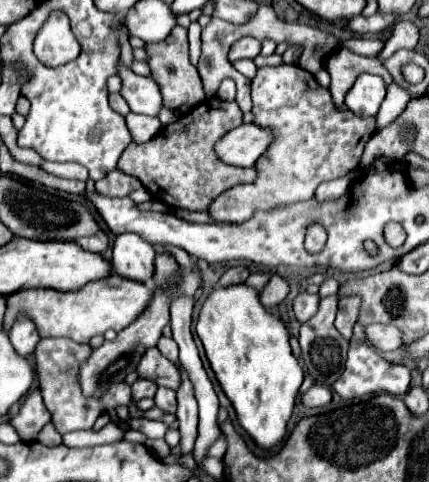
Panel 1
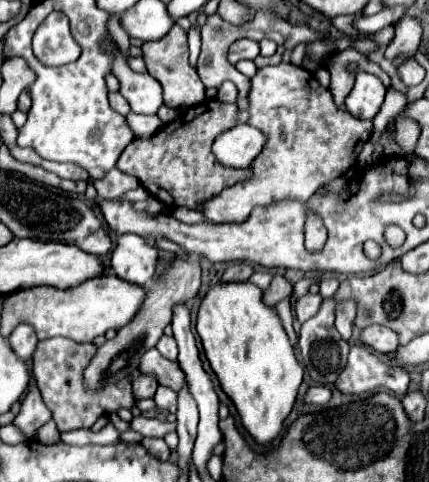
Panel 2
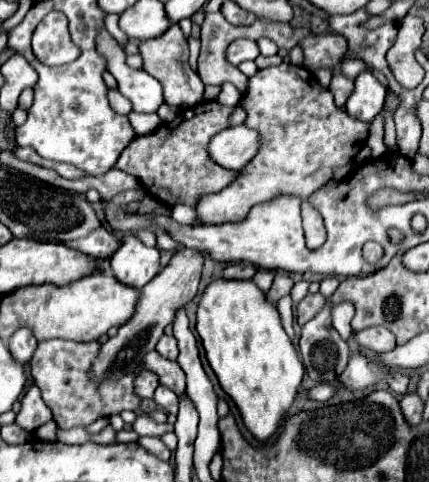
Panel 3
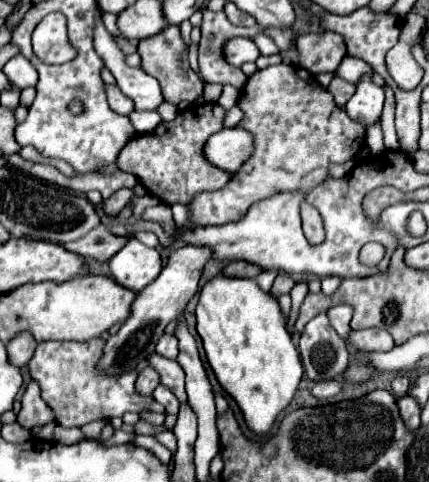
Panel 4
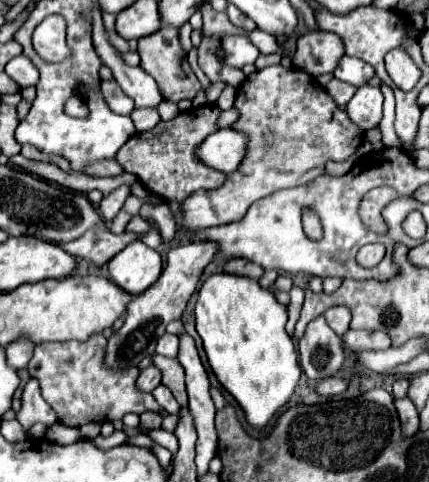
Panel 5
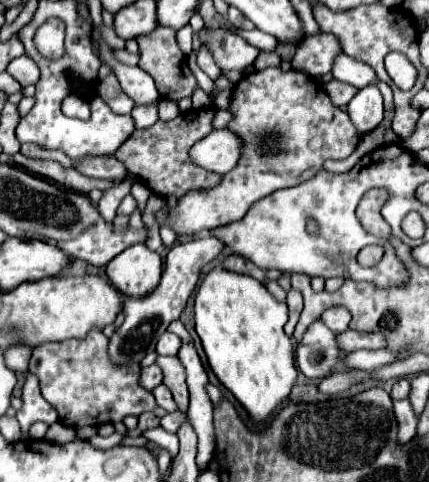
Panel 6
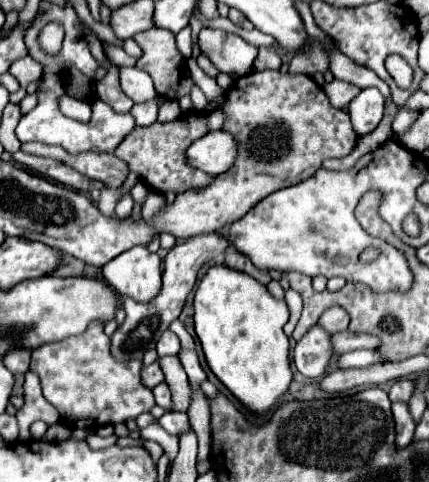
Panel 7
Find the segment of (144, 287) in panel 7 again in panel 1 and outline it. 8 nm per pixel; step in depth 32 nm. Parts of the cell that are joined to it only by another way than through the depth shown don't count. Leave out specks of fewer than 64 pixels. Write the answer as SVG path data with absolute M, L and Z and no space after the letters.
M120 234L112 244L116 274L136 282L148 282L154 272L154 246L136 234Z

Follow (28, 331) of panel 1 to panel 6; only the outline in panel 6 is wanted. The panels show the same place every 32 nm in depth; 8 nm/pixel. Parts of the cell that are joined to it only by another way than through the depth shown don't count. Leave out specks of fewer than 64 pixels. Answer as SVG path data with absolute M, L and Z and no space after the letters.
M14 344L4 352L6 366L12 368L14 372L26 372L30 356L32 356L32 348L28 348L28 344Z

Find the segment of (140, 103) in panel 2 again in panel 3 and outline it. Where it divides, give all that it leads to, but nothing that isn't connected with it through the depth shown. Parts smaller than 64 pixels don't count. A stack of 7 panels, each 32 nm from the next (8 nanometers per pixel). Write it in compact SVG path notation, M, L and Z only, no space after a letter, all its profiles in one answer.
M102 30L100 32L100 36L98 36L98 52L100 54L104 54L106 56L106 60L108 60L108 70L110 70L110 74L118 80L118 90L132 102L132 110L134 112L156 112L158 110L158 106L164 102L162 100L162 86L160 86L160 82L156 80L156 78L152 78L148 72L144 72L144 70L132 70L128 64L126 64L126 54L124 54L124 50L120 48L120 44L106 32L106 30Z

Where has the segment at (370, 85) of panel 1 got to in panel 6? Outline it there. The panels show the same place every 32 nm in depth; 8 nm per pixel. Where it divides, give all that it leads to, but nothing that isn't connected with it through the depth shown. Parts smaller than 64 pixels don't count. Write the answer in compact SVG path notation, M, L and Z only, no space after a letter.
M364 86L358 90L358 94L348 104L348 116L358 128L358 132L368 134L378 128L378 124L384 118L382 108L382 94L376 86Z

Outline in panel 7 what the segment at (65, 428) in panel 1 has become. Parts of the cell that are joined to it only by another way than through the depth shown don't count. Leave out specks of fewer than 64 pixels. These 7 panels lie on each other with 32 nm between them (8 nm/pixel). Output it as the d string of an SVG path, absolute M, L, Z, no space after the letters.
M92 322L82 336L70 336L60 342L44 344L32 350L30 370L42 380L44 398L60 412L62 424L70 428L106 426L138 418L142 412L150 412L156 404L152 390L140 382L142 362L116 362L110 354L110 338L106 344L104 326Z

